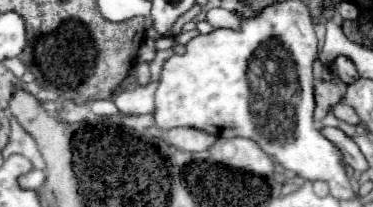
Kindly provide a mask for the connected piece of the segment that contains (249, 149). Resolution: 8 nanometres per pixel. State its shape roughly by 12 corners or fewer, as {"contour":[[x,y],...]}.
{"contour":[[219,138],[215,160],[257,176],[275,162],[249,138]]}

